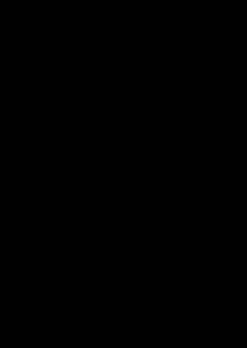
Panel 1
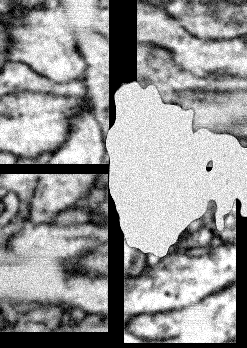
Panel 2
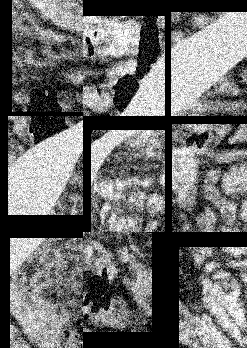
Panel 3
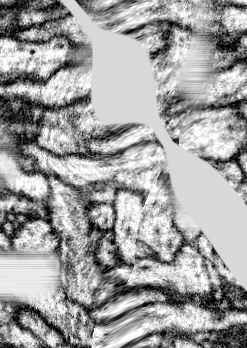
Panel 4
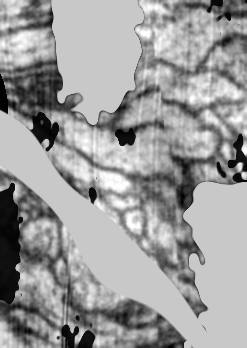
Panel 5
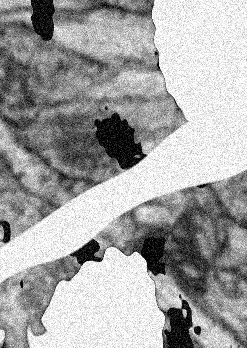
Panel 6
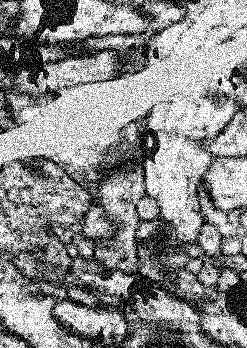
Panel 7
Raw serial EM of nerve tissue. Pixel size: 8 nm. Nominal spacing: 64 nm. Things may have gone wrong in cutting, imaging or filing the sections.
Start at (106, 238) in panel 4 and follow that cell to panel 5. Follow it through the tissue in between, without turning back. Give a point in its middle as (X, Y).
(134, 220)

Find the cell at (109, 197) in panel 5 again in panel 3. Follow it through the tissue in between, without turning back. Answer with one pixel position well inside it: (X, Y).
(156, 205)

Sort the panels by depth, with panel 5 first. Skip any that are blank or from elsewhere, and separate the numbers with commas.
5, 4, 2, 7, 3, 6

